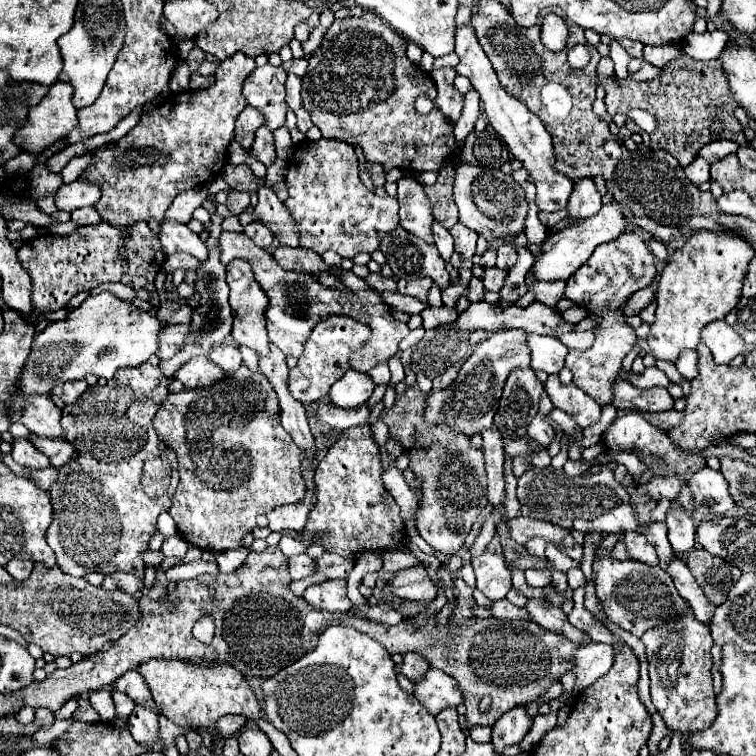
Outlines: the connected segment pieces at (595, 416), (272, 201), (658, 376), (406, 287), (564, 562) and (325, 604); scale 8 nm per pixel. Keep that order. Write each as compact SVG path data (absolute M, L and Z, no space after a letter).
M549 375L545 383L545 391L549 393L553 405L557 409L563 409L569 413L579 427L589 427L595 425L601 417L601 405L597 405L587 393L577 389L573 383L571 385L561 385L557 375Z
M267 185L257 189L257 205L253 213L241 213L239 221L241 225L247 225L251 221L263 221L273 233L275 237L279 237L281 245L289 245L289 247L297 247L297 229L293 229L293 219L289 217L289 211L285 209L285 205L277 199L275 191Z
M647 367L641 377L629 373L629 381L639 389L649 389L649 387L655 387L655 385L659 385L659 387L669 387L671 385L667 375L663 371L659 371L657 367Z
M419 277L419 279L399 279L397 281L397 289L401 295L411 295L411 297L417 297L421 301L427 299L427 293L433 285L433 279L431 277Z
M549 543L547 545L547 549L545 549L545 557L549 559L549 563L553 565L553 567L557 567L559 571L563 571L563 573L567 573L569 569L573 569L573 567L579 567L581 563L577 563L577 561L573 561L571 557L567 557L565 553L561 553L553 543Z
M335 579L335 581L323 581L317 585L307 587L305 591L305 601L315 607L315 609L325 609L325 611L349 611L351 601L347 597L347 581L345 579Z

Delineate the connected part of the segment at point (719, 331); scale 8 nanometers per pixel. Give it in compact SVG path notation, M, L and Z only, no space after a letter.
M711 321L709 325L705 325L701 339L711 349L717 363L729 363L731 359L747 351L745 341L727 321Z

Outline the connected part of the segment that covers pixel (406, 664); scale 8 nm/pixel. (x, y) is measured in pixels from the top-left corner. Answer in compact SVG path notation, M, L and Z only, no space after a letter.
M405 653L403 655L403 665L401 665L401 673L409 679L409 681L417 681L423 677L423 673L427 673L429 663L417 655L417 653Z

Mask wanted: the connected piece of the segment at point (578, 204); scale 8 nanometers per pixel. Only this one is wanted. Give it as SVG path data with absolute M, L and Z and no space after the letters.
M579 179L575 183L575 191L569 199L569 217L577 217L583 221L601 209L601 195L593 183L593 179Z

